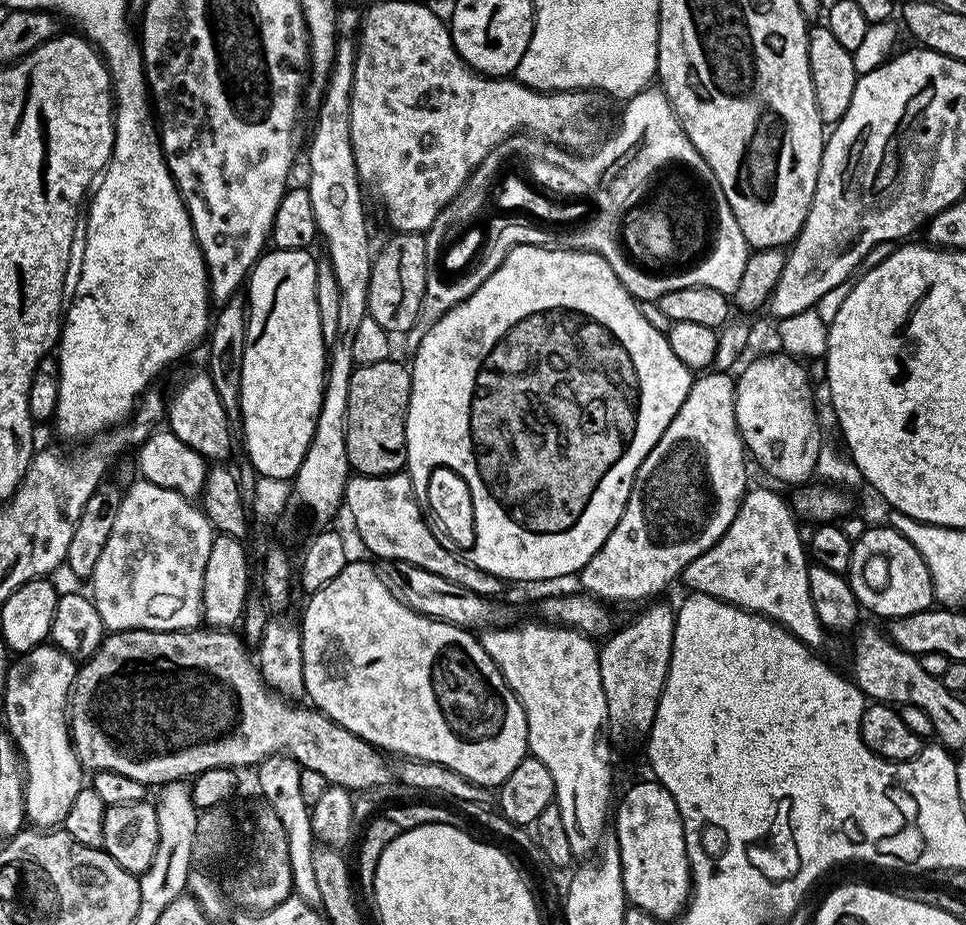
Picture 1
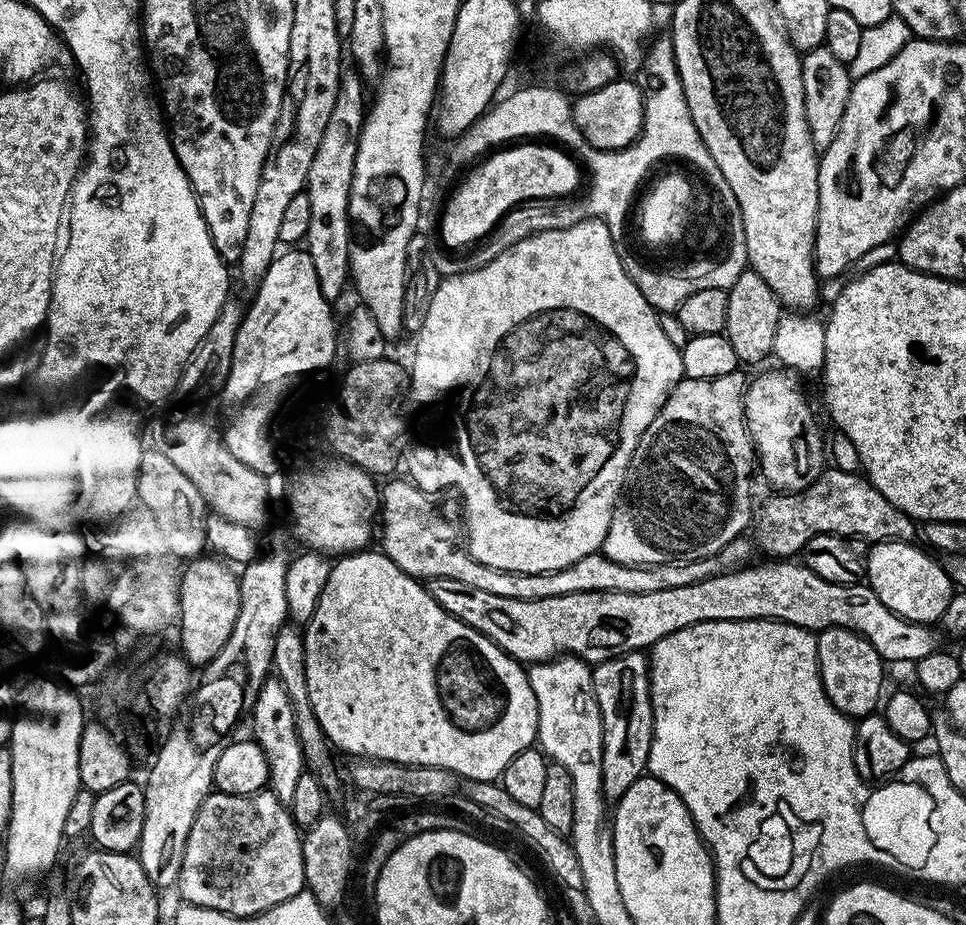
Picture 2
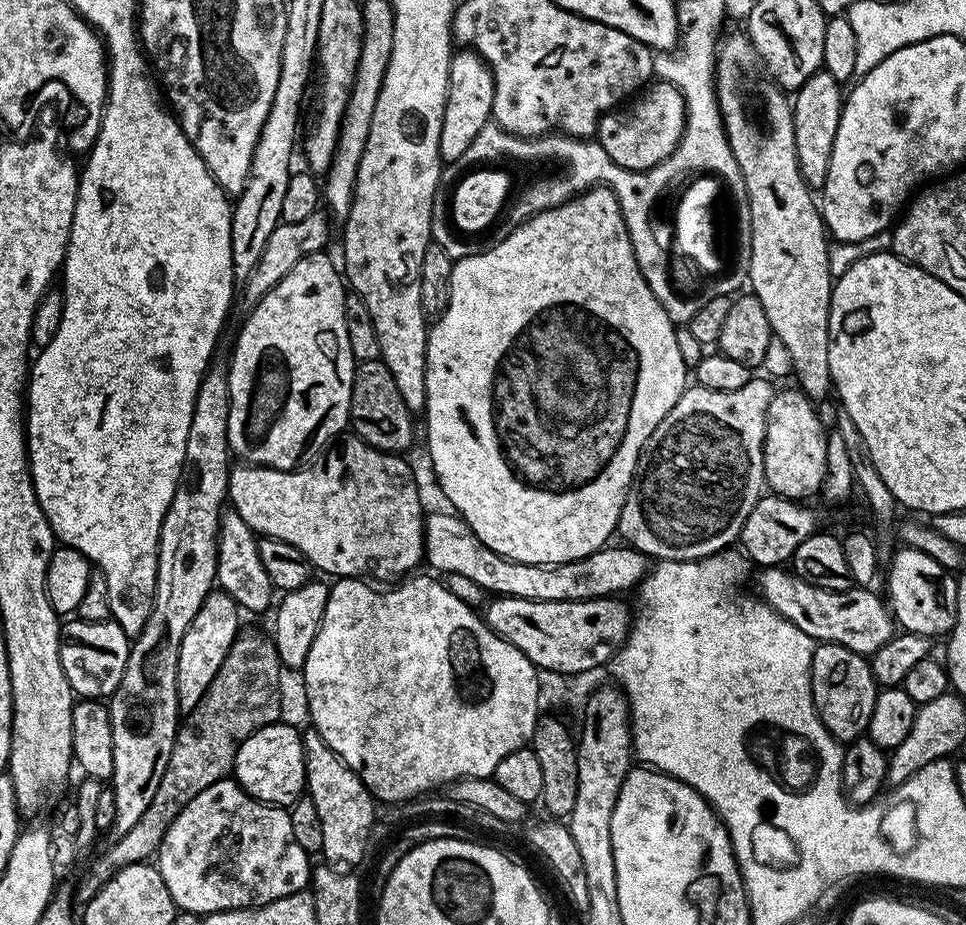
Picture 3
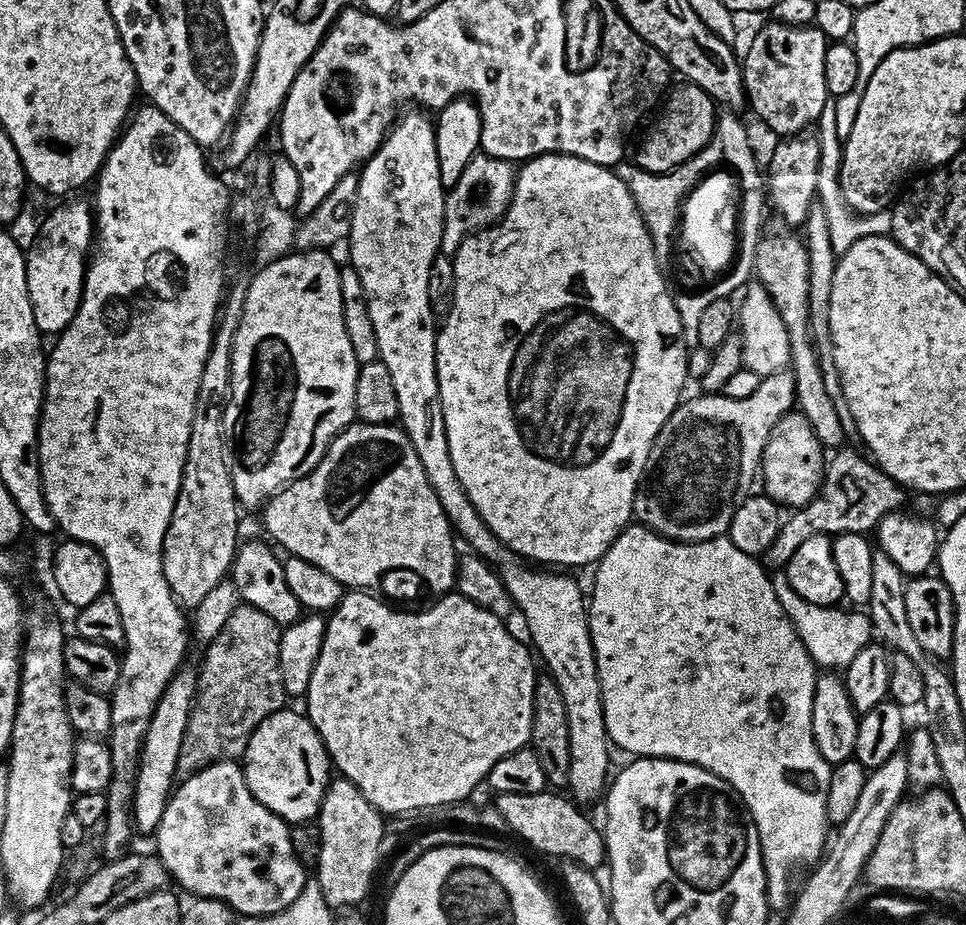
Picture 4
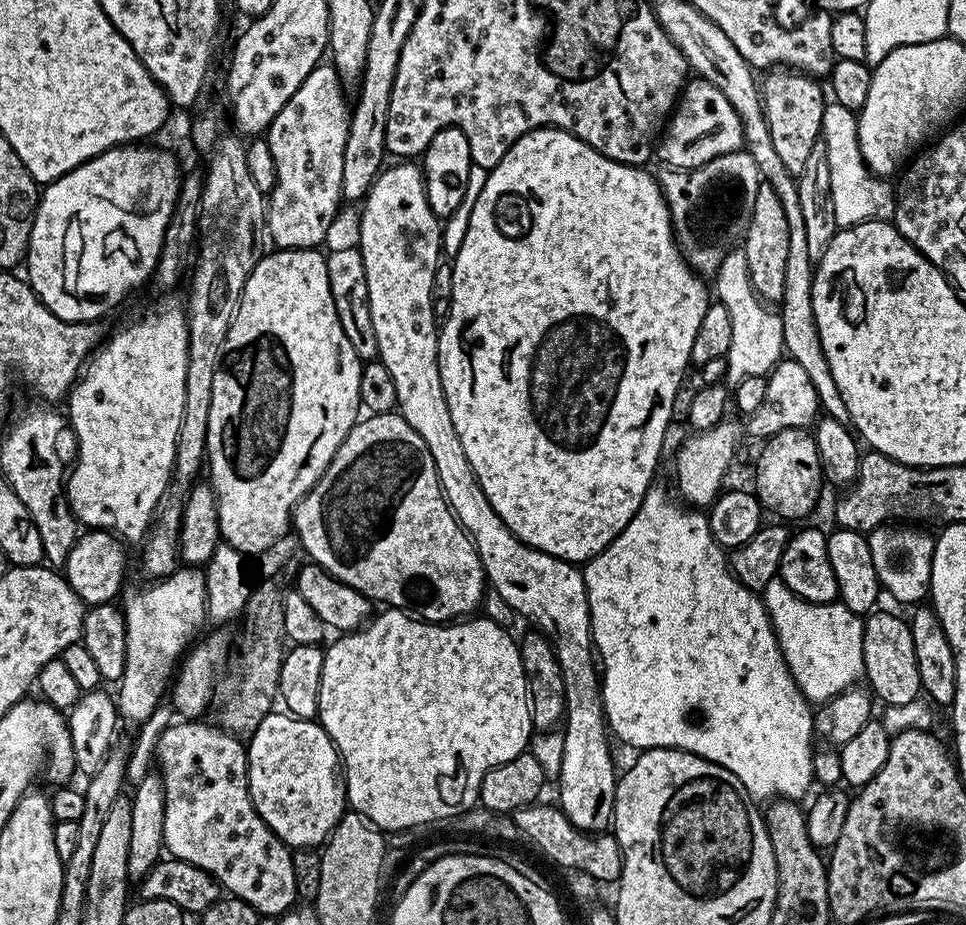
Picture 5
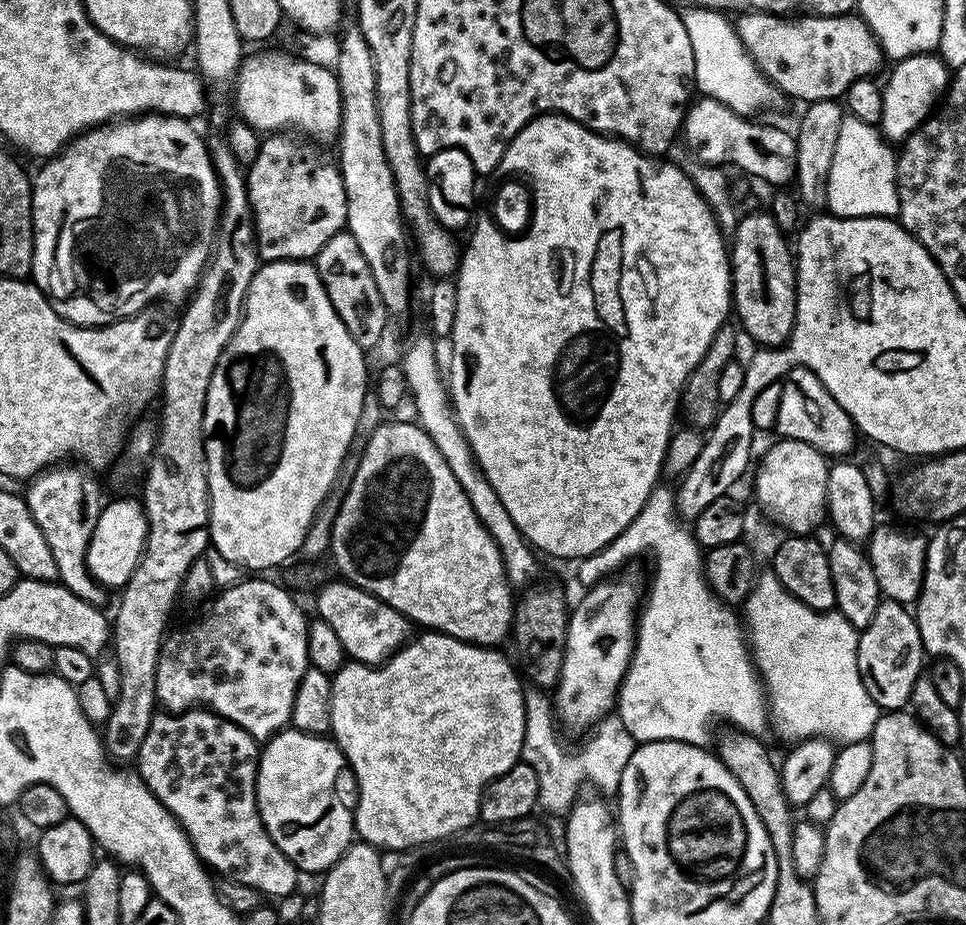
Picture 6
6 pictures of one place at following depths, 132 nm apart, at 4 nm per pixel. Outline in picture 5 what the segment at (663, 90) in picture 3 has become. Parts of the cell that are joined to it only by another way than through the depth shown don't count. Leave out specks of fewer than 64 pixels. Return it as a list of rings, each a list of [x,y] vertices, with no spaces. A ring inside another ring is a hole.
[[[701,78],[685,83],[658,141],[658,156],[669,169],[693,169],[745,147],[743,124],[721,90]]]

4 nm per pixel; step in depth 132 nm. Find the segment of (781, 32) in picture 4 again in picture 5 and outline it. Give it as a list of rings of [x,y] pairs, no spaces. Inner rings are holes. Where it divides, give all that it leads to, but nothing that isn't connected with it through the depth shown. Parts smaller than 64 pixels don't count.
[[[774,68],[765,76],[764,82],[762,80],[760,84],[760,95],[772,144],[789,174],[798,178],[810,156],[810,150],[821,137],[826,102],[817,85],[819,83],[809,75]]]

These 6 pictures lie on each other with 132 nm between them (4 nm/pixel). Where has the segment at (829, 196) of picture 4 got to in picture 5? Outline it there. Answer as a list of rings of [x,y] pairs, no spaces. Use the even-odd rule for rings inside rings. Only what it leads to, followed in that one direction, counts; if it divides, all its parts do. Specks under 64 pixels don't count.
[[[835,102],[825,103],[822,143],[826,146],[826,158],[830,162],[830,198],[834,202],[834,218],[840,228],[849,228],[851,224],[861,224],[870,218],[891,217],[896,202],[893,185],[883,176],[875,176],[862,158],[862,150],[858,142],[857,119],[857,113],[846,110],[846,106]]]

